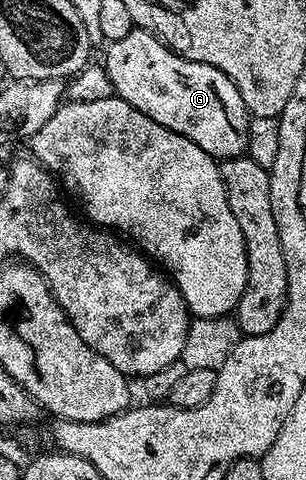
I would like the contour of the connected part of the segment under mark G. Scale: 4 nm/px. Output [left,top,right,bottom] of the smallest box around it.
[103,28,251,158]

